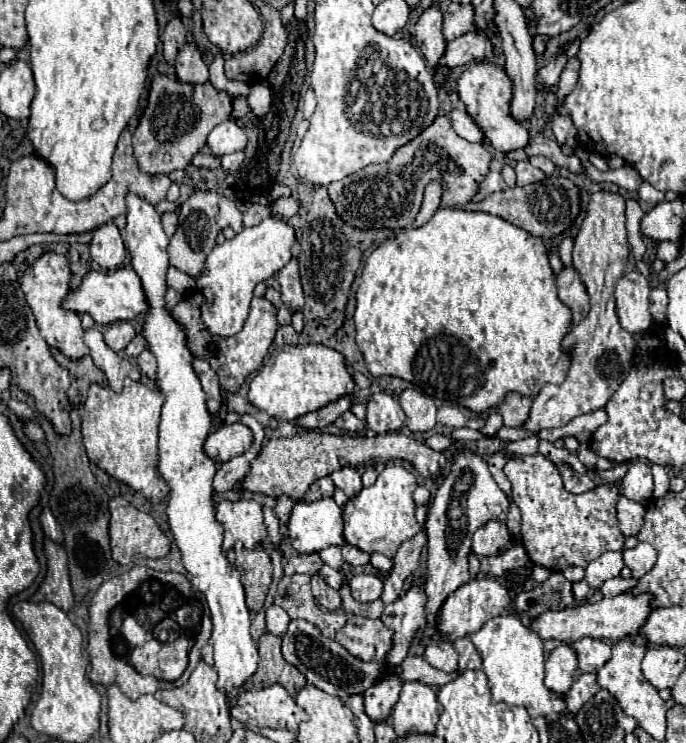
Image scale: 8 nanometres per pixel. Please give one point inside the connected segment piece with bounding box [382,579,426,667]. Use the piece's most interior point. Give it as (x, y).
(405, 616)

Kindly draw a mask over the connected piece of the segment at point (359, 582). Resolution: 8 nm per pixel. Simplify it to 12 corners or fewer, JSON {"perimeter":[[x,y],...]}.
{"perimeter":[[368,573],[348,579],[352,597],[360,603],[382,595],[382,581]]}

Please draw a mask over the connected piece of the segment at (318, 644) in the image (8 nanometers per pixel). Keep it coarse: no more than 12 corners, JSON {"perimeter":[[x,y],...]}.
{"perimeter":[[304,619],[290,621],[282,655],[310,685],[346,701],[386,671]]}

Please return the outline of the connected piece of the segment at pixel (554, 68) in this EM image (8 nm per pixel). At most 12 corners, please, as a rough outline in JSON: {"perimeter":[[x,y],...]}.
{"perimeter":[[566,55],[550,59],[536,73],[540,87],[552,87],[560,79]]}

